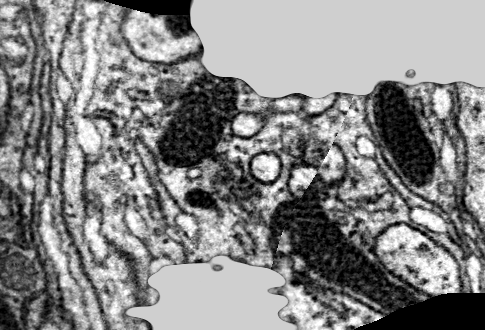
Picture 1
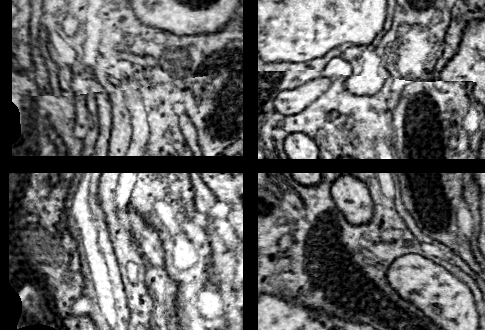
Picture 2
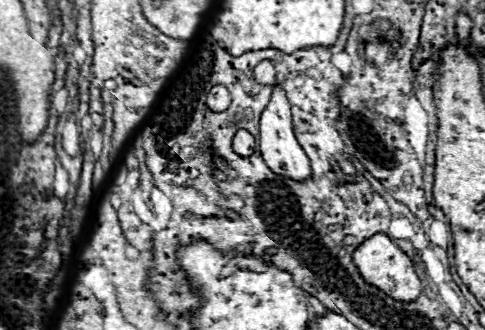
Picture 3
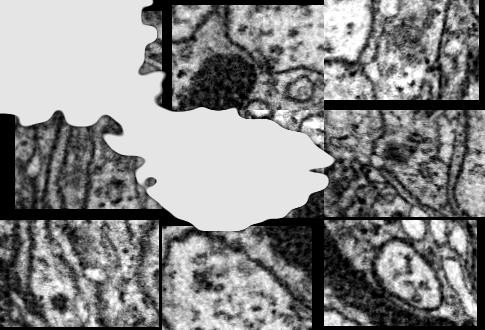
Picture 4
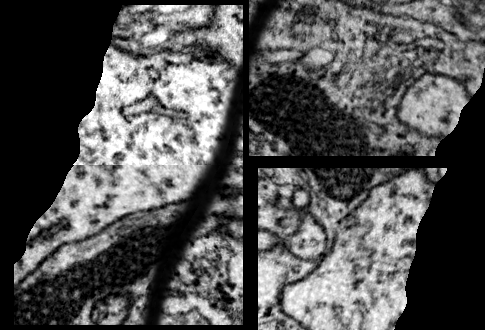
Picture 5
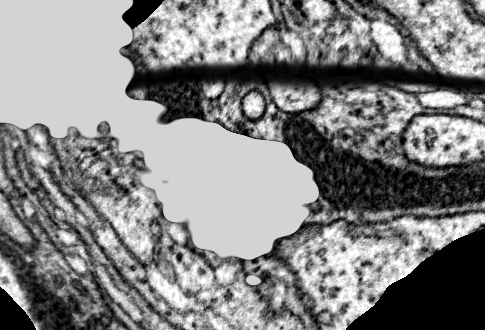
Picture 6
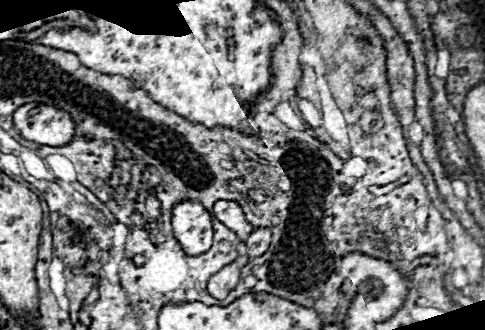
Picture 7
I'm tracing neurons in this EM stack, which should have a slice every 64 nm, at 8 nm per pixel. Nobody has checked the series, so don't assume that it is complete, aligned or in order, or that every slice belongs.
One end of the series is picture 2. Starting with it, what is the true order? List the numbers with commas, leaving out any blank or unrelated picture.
2, 1, 6, 3, 4, 7, 5

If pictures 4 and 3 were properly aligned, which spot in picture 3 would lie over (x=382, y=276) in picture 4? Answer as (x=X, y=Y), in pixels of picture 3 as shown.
(x=366, y=264)

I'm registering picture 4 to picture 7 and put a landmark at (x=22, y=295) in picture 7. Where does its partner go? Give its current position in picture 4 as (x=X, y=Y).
(x=483, y=139)

